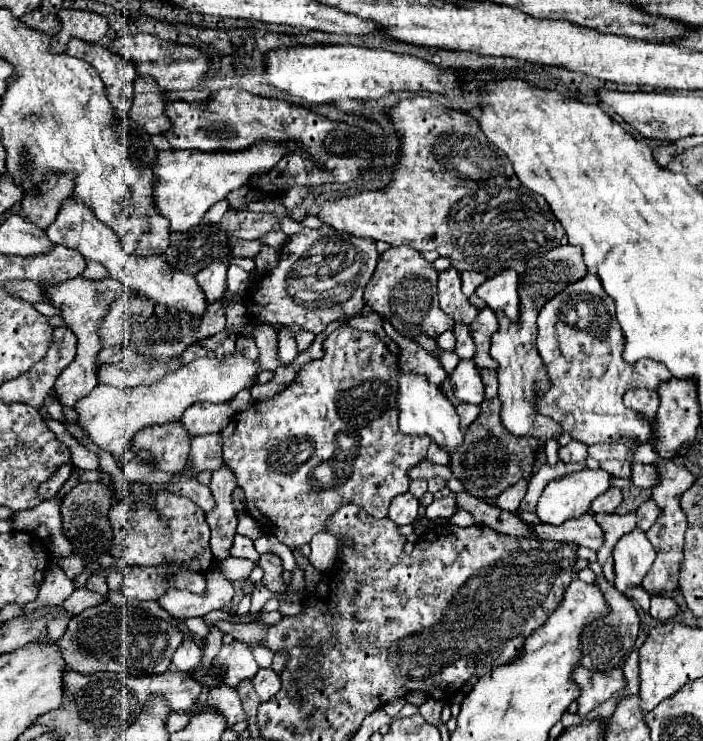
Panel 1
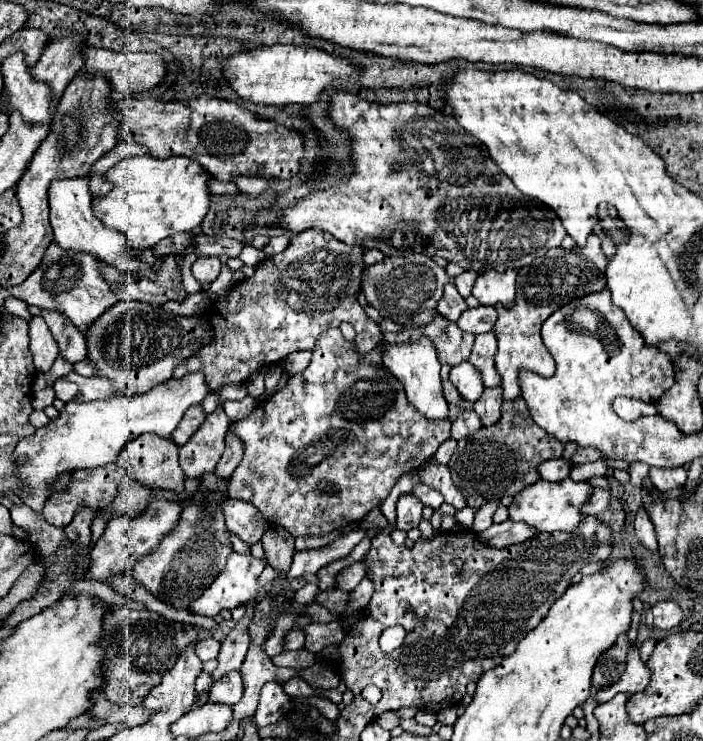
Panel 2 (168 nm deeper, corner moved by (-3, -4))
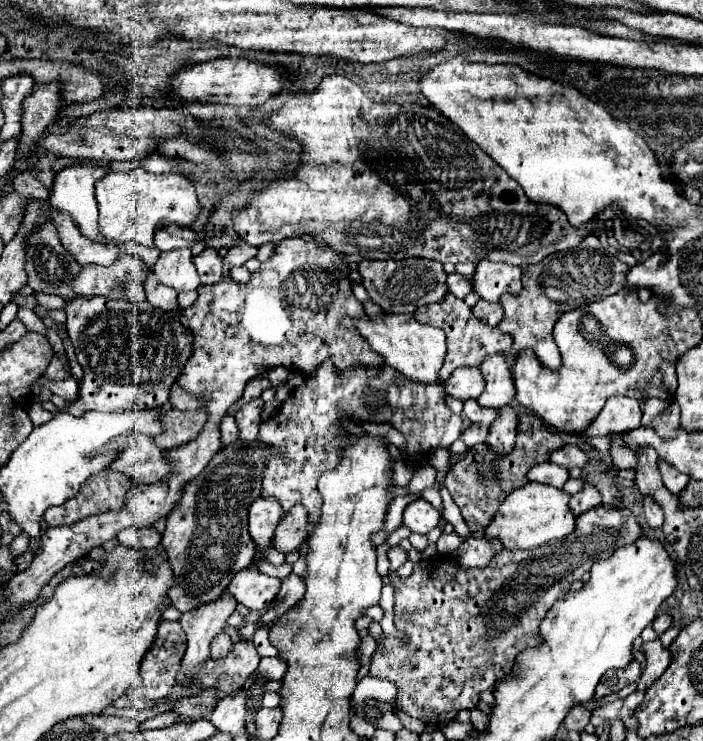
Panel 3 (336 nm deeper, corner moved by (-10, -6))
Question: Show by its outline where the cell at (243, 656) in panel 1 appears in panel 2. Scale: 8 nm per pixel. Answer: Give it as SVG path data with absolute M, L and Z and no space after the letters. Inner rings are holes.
M237 670L229 672L225 678L215 682L209 692L211 702L227 704L227 706L237 704L241 700L241 696L243 696L243 682L241 682L241 674Z

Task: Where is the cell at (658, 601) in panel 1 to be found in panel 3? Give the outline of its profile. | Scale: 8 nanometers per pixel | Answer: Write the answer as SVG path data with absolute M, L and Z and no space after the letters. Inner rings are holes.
M658 614L658 616L654 618L654 622L652 622L652 628L654 628L658 634L666 632L670 626L672 626L672 616L670 616L670 614Z

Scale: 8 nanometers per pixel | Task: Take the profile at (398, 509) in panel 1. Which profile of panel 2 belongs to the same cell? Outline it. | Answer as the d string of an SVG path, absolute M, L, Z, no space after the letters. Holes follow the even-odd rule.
M403 494L397 502L397 523L396 525L387 525L384 528L373 528L367 532L368 538L375 537L379 532L391 534L393 530L411 530L417 528L421 522L421 510L423 504L413 496L413 494Z

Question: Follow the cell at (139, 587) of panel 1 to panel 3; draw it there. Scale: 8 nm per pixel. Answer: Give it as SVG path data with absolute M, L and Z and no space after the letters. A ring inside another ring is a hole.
M258 442L222 448L208 462L206 470L186 486L182 500L168 514L162 534L162 544L174 572L174 586L168 590L168 598L180 612L190 612L218 600L232 576L250 566L256 550L248 534L248 508L262 490L262 456L264 444L260 448Z

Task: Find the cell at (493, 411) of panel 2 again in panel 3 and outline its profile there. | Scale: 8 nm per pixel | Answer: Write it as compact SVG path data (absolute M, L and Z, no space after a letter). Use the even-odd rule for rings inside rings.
M508 404L504 408L498 410L496 420L492 422L492 426L488 428L488 436L486 436L486 444L490 444L492 448L496 448L496 452L510 452L514 446L514 438L516 438L516 426L518 426L518 416L516 410Z

